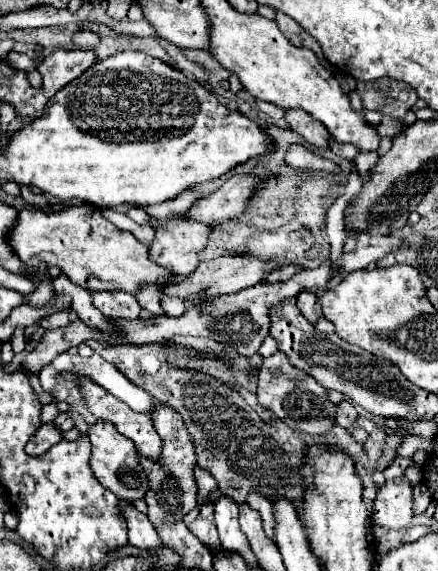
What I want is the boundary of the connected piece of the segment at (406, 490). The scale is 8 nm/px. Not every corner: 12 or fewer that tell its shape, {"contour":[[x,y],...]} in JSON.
{"contour":[[407,477],[379,487],[371,521],[383,529],[413,525]]}

